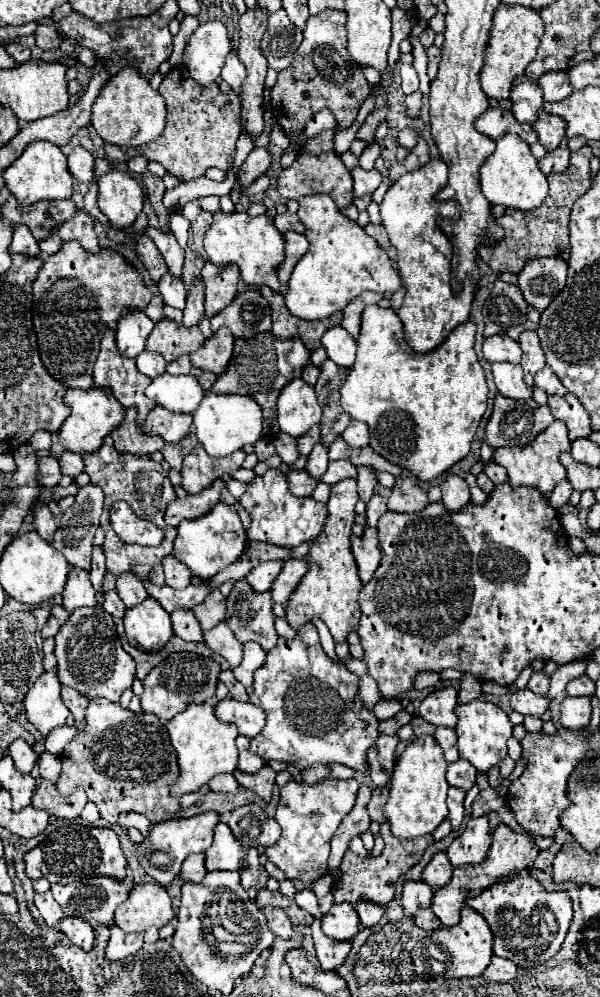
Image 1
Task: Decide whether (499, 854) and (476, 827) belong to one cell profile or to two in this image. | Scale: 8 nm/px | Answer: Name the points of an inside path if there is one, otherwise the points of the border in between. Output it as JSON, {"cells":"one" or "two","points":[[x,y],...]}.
{"cells":"two","points":[[454,869],[463,867],[464,865],[475,865],[484,862],[485,858],[487,858],[487,854],[489,853],[492,844],[492,832]]}

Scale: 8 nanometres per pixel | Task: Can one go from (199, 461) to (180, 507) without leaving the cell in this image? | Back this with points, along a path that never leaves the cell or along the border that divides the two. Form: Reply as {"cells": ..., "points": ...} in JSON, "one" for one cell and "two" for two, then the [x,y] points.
{"cells":"two","points":[[189,494],[198,494],[199,492],[202,492],[205,488],[211,486],[211,484],[215,480],[221,478]]}

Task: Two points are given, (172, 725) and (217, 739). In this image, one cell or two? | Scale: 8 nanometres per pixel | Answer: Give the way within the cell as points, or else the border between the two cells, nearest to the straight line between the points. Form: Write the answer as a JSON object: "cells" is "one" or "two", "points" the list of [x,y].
{"cells":"one","points":[[195,730]]}

